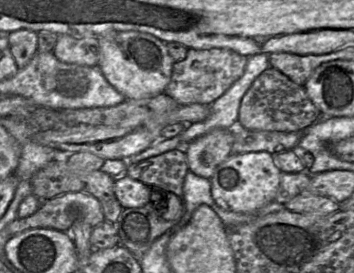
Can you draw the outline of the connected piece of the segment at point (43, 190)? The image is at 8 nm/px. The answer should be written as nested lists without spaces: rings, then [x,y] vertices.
[[[52,160],[35,173],[30,182],[32,193],[42,201],[52,199],[66,192],[85,192],[92,194],[100,201],[105,220],[110,223],[115,224],[123,210],[114,192],[114,177],[101,169],[88,173],[76,173],[68,167],[66,161]]]

